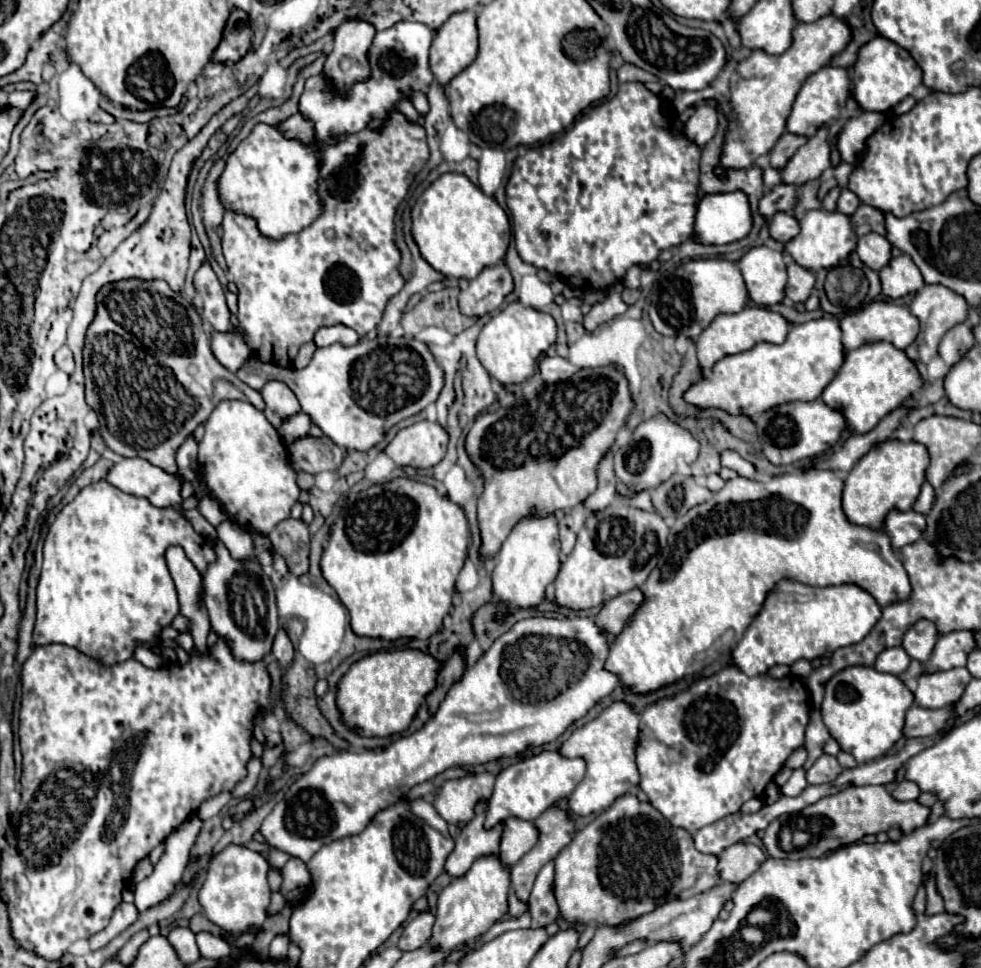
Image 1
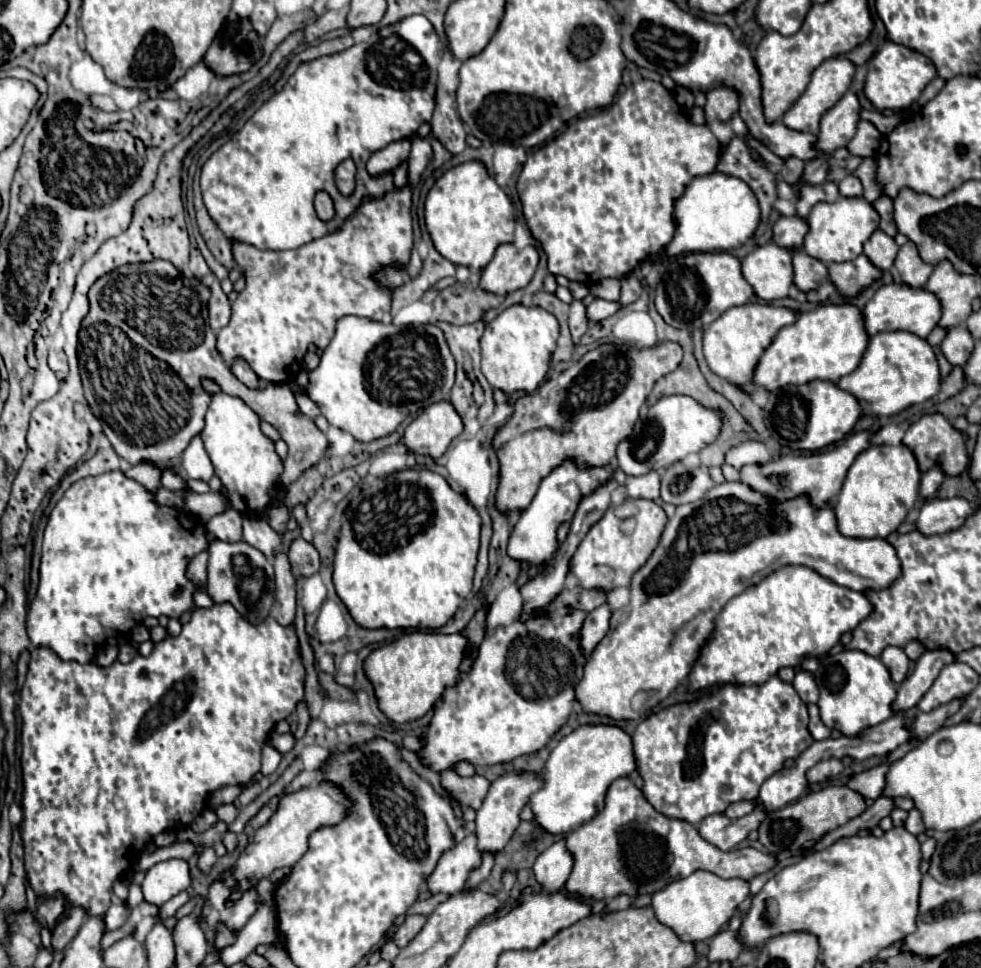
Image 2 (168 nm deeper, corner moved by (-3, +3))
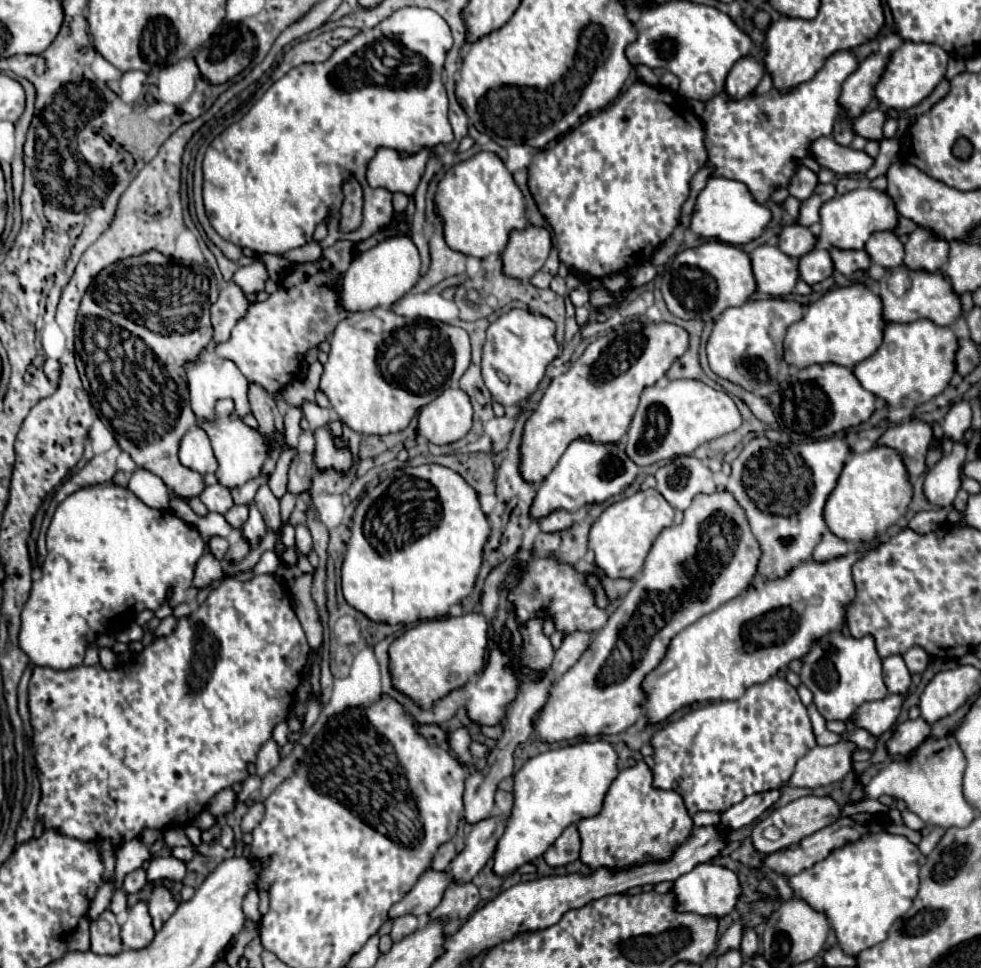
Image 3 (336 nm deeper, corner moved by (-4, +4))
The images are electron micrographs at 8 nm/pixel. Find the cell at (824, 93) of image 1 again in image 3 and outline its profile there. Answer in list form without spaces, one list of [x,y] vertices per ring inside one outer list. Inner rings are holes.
[[[835,51],[811,81],[799,83],[789,93],[779,93],[771,87],[765,95],[749,93],[743,99],[731,99],[723,91],[709,99],[701,121],[707,149],[705,165],[713,167],[711,177],[741,181],[759,205],[767,205],[773,191],[789,187],[791,173],[799,169],[797,161],[811,155],[811,143],[831,135],[833,123],[841,113],[841,85],[857,67],[859,61],[851,51]]]

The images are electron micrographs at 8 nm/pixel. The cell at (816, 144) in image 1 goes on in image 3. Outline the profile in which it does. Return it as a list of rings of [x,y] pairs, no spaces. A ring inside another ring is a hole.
[[[873,53],[869,55],[855,73],[851,73],[847,77],[847,81],[843,83],[843,93],[841,93],[841,107],[849,111],[851,117],[859,117],[863,113],[863,109],[867,107],[867,103],[873,97],[873,89],[879,81],[879,77],[883,75],[883,69],[887,67],[887,57],[883,53]]]

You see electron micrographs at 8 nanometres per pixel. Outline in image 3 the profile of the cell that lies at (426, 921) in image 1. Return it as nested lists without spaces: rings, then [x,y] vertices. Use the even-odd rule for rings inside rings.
[[[403,915],[399,919],[393,921],[393,929],[391,929],[391,939],[393,941],[401,941],[403,937],[411,935],[413,931],[417,931],[417,917],[415,915]]]

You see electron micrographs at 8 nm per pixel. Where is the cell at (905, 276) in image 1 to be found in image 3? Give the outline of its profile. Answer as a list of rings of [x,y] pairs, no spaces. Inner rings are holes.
[[[917,229],[905,243],[905,265],[909,269],[939,271],[947,265],[947,255],[949,243],[939,241],[939,237],[931,237],[927,229]]]

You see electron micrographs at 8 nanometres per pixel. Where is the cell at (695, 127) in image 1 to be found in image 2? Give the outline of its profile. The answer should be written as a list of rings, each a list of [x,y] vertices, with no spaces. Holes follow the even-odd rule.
[[[716,88],[706,94],[706,106],[704,116],[706,124],[712,124],[716,120],[728,122],[728,118],[738,110],[738,94],[730,88]]]

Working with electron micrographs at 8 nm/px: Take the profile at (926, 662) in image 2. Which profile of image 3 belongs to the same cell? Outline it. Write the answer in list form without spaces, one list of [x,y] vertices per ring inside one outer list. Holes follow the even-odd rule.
[[[887,695],[881,701],[863,703],[855,711],[855,717],[851,719],[851,723],[857,729],[867,729],[871,735],[877,737],[895,725],[899,711],[901,711],[901,705],[903,705],[901,695]]]

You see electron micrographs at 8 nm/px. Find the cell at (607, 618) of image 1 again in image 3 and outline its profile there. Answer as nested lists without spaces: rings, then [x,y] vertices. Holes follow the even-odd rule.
[[[581,631],[567,635],[563,639],[563,645],[555,651],[551,671],[555,675],[563,675],[567,669],[571,669],[577,663],[577,659],[583,655],[583,651],[589,647],[589,639],[591,639],[591,635],[581,633]]]

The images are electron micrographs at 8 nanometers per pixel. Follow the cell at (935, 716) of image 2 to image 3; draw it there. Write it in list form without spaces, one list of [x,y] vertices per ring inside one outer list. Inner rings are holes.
[[[907,719],[905,723],[897,725],[891,739],[885,743],[885,749],[891,757],[905,757],[909,755],[917,745],[923,743],[923,739],[929,735],[931,725],[925,719]]]

